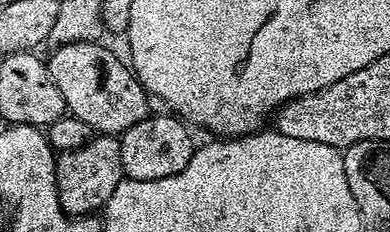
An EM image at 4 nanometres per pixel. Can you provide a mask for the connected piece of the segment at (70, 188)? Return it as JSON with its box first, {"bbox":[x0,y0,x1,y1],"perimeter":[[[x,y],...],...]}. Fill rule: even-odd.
{"bbox":[54,135,124,216],"perimeter":[[[91,135],[84,146],[58,152],[54,158],[56,190],[60,206],[67,216],[88,216],[103,211],[116,186],[124,179],[120,162],[120,139],[117,136]]]}

